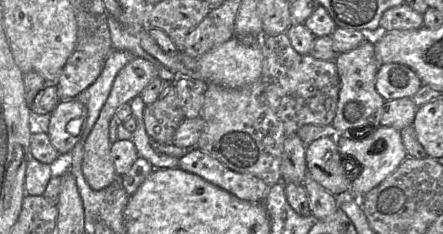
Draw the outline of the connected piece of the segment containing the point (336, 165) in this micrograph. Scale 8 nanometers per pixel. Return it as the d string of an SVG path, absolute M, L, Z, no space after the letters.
M335 135L323 136L308 144L305 158L307 173L338 199L348 195L353 174L358 176L361 173L361 167L356 166L352 161L348 161L348 156L345 157L347 164L342 165L342 156L337 148Z

